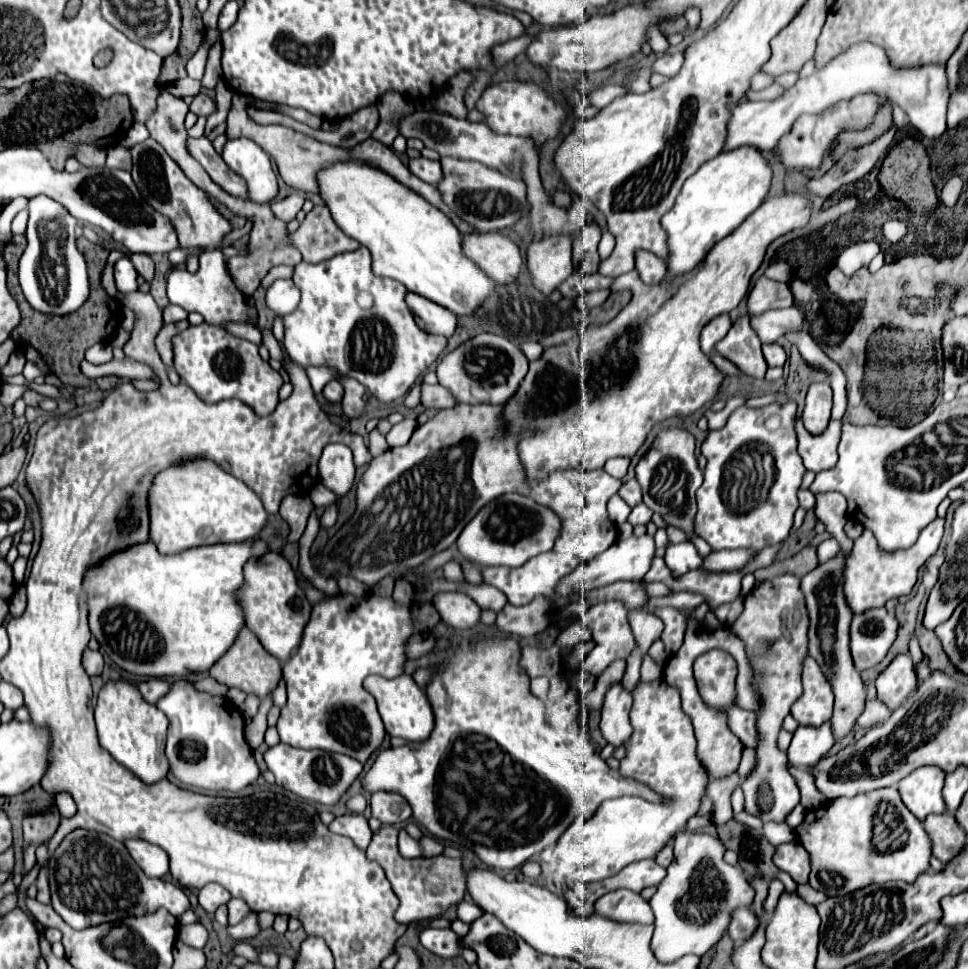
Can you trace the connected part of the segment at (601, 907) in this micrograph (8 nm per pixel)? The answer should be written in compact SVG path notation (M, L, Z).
M613 890L601 896L595 902L595 912L607 916L609 920L619 920L619 922L653 924L655 920L649 902L645 902L641 894L629 890Z

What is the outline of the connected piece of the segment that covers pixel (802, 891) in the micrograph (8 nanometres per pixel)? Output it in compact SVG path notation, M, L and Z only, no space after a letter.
M799 884L799 886L797 886L797 892L799 892L799 896L803 896L803 900L805 900L807 904L811 904L811 906L817 906L817 904L821 904L821 900L823 900L823 902L827 900L823 892L813 890L809 884Z

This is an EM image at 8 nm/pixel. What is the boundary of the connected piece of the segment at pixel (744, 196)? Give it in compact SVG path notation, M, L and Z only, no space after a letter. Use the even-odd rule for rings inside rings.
M739 146L735 150L721 152L689 176L673 210L661 218L661 224L669 236L667 278L695 268L695 264L703 260L715 242L733 232L751 212L755 212L769 194L771 178L773 170L763 152L755 146Z

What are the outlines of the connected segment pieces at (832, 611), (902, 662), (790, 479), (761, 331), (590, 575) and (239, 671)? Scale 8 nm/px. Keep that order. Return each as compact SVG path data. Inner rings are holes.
M839 552L837 556L829 558L827 562L821 562L815 570L811 570L807 576L801 578L801 588L807 600L807 610L811 618L809 628L809 656L817 660L821 670L827 678L831 678L833 694L835 694L835 712L829 720L831 732L835 740L845 738L849 732L853 732L857 718L863 714L865 708L865 686L859 676L859 672L853 666L851 652L849 652L849 624L853 618L853 610L849 608L843 592L845 584L845 554Z
M899 654L893 662L879 674L877 678L877 696L885 700L885 704L895 710L899 708L909 692L915 688L917 676L913 672L913 664L909 654Z
M795 400L765 408L743 405L729 416L723 428L711 430L703 440L701 454L707 458L707 466L705 480L697 490L699 510L693 532L705 538L713 550L763 550L787 538L799 506L797 490L805 474L801 456L797 454L795 414ZM769 456L773 466L769 466Z
M797 306L785 308L785 310L771 310L761 316L751 318L753 328L757 330L763 344L777 344L785 340L787 332L801 332L805 326L803 314Z
M649 534L643 536L631 536L627 540L619 540L619 544L613 544L607 548L607 552L601 552L597 560L591 560L591 564L581 564L569 578L569 584L563 584L563 592L589 592L593 588L601 588L605 584L611 584L615 580L633 580L643 578L647 570L651 568L651 562L655 558L655 540Z
M243 628L235 642L237 644L233 644L233 648L229 648L229 652L219 662L215 662L215 668L211 668L209 674L227 688L237 688L245 694L255 694L257 698L271 696L281 680L281 662L265 652L265 648L259 644L257 636L253 636L249 628Z

